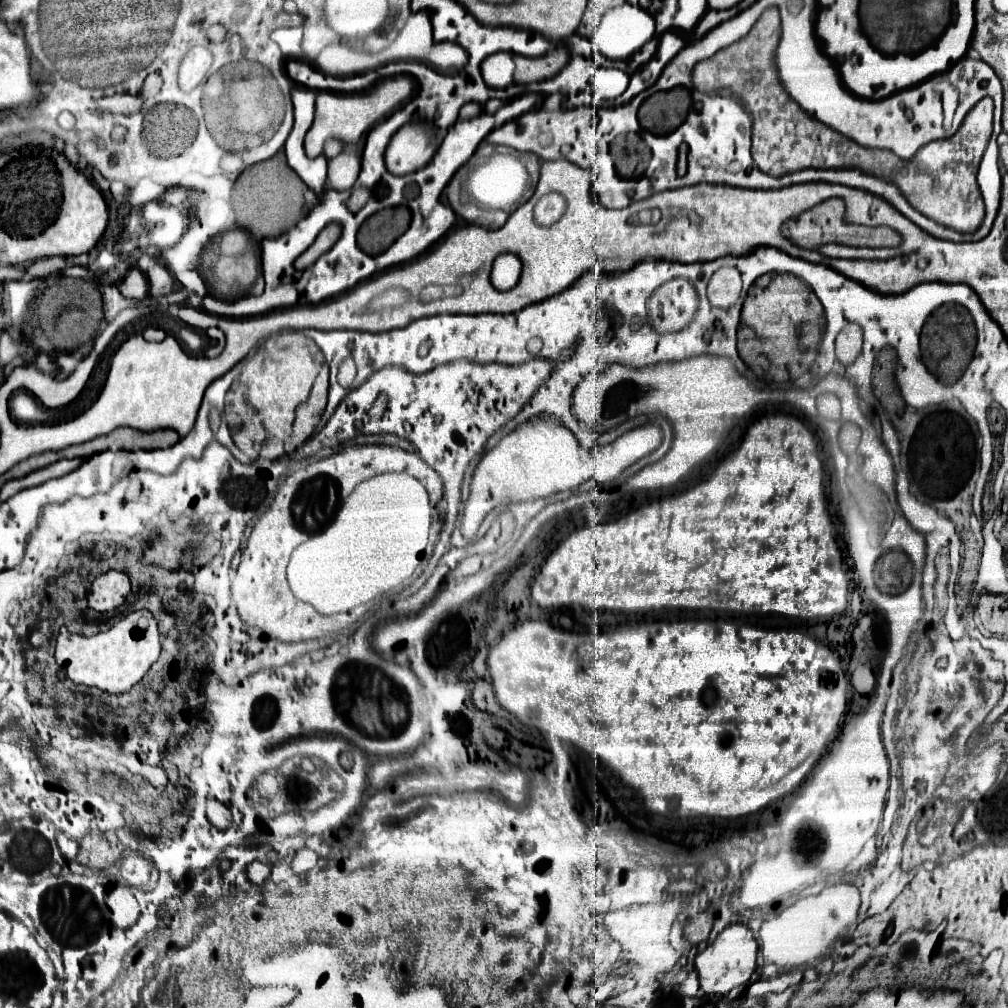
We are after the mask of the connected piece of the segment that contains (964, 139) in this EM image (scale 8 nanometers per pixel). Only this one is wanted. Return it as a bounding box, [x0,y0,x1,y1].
[692,7,994,233]

